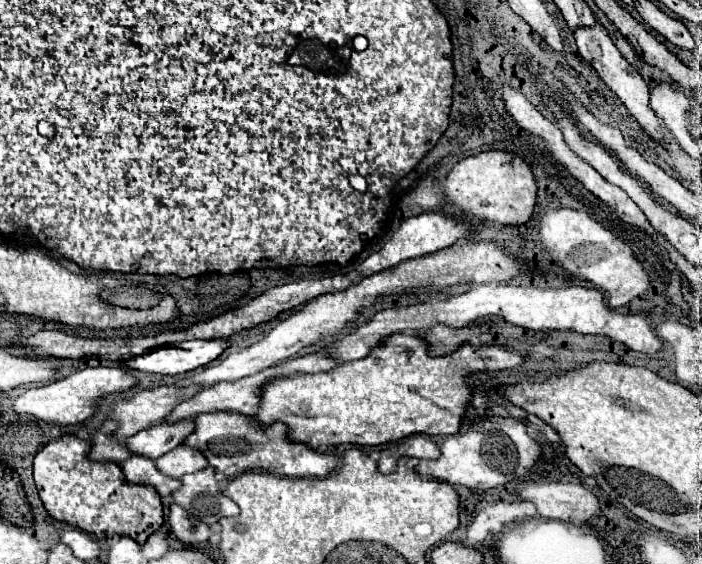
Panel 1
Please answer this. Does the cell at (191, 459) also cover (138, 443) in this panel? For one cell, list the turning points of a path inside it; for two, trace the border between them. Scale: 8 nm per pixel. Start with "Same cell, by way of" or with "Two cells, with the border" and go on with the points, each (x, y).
Two cells, with the border (154, 461), (156, 458), (160, 458), (160, 456), (181, 445)

